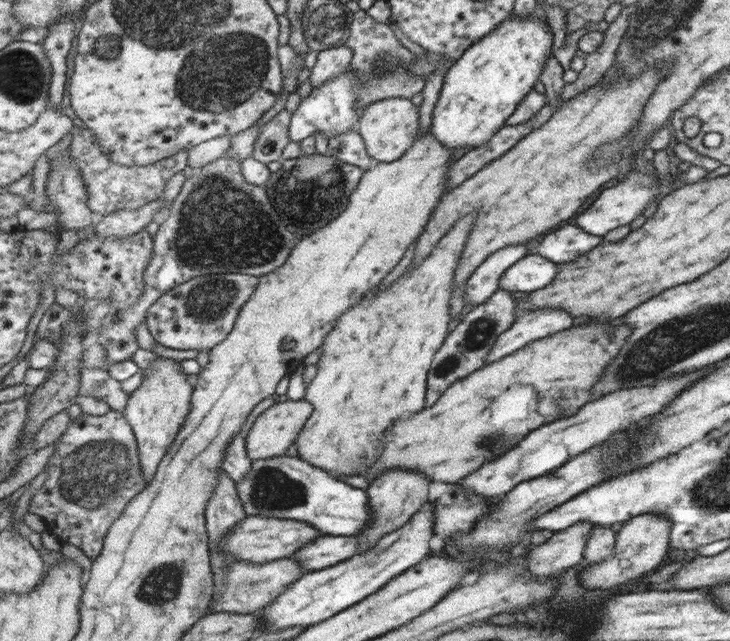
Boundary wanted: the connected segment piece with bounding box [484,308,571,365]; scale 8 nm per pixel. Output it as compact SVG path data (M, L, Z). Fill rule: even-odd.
M531 310L523 312L514 319L511 328L496 336L486 354L484 365L498 361L508 354L512 354L525 347L537 338L545 338L549 334L567 330L571 326L571 316L563 310Z

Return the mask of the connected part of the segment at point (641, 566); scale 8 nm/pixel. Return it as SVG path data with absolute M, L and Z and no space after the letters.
M637 515L626 520L615 535L614 552L595 565L589 564L579 575L582 586L589 589L608 589L620 584L630 584L641 578L645 572L653 570L667 554L667 534L672 522L663 515Z

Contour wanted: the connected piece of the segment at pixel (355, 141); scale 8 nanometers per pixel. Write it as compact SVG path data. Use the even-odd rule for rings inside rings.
M356 131L330 137L327 140L326 155L341 163L353 165L361 171L365 171L373 164L373 161L367 156L367 152L365 152L363 140Z

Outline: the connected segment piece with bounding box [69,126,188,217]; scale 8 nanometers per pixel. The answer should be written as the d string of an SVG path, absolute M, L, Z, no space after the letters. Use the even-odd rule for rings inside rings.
M74 126L72 143L69 145L73 161L77 159L77 167L83 175L87 193L89 193L89 209L103 217L112 212L129 209L139 210L159 199L165 193L167 181L175 172L186 172L187 153L180 151L169 158L147 166L125 166L115 163L105 155L97 134L88 127Z

